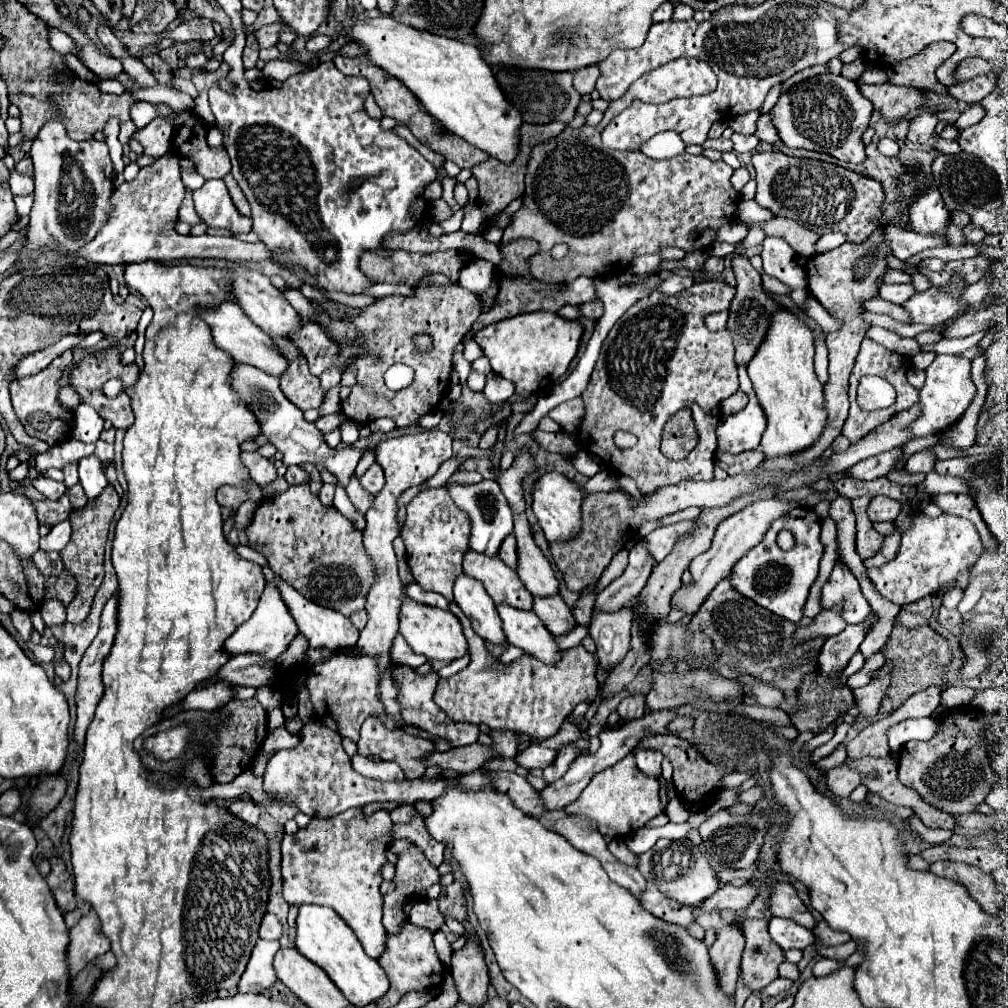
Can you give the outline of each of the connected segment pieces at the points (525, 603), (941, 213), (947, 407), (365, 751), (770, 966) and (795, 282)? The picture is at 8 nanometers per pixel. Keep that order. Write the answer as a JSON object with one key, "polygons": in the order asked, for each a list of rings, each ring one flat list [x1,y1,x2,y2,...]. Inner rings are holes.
{"polygons":[[[466,550,462,570,464,574,480,580,496,604,510,604,520,610,532,608,532,594,526,592,524,584,518,580,518,574,502,564,498,556]],[[928,186,914,196,910,208,910,222,918,234,944,234,950,212,946,210,936,186]],[[938,354,934,362,926,368,926,384,920,390,920,414,916,420,912,420,906,430,910,432,910,438,924,438,928,434,944,432,952,424,956,424,966,408,972,404,976,396,976,386,970,378,970,360,966,356,948,356,948,354]],[[368,716,362,724,358,754,362,756,376,754,382,760,392,760,400,764,400,768,410,780,420,778,424,774,422,764,418,764,418,756,426,756,426,752,432,750,434,750,432,740,412,736,402,728,388,730,378,716]],[[738,916,732,920,732,924,736,924,746,938,746,946,742,952,744,982,746,986,750,986,750,990,760,992,778,978,778,966,784,962,782,948,778,948,778,944,770,940,766,918,752,920,746,916]],[[766,238,762,246,764,248,760,256,764,260,764,272,792,288,790,296,794,304,804,304,808,298,806,292,808,280,806,280,806,270,798,264,796,252,782,238]]]}

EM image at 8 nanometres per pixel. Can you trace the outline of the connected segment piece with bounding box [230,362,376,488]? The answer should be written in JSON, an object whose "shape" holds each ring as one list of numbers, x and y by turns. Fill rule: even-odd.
{"shape":[[234,364,232,372,230,372,230,382,232,382,232,390,238,392,240,400,250,408,250,412,256,416,258,424,260,424,260,430,262,434,270,440,272,446,276,446,278,452,282,452,282,464,284,466,294,466,294,464,304,464,304,462,310,462,310,464,316,464,316,466,322,466,326,468,328,472,332,472,338,480,338,486,346,488,352,474,354,474,354,468,356,464,360,462,360,458,364,456,364,452,376,452,376,446,362,446,362,448,354,448,354,446,348,446,344,450,332,450,328,448,328,444,324,442,322,434,316,430,314,424,306,422,304,416,302,416,302,410,298,410,280,390,280,382,276,376,272,374,266,374,250,364]]}

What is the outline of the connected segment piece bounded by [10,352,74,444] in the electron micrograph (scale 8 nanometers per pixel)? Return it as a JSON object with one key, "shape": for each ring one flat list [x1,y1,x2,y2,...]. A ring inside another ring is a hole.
{"shape":[[64,352,60,358,56,358,48,368,44,368,42,372,34,374,34,376,26,376,26,378,18,378,14,380,14,384,10,384,10,396,12,396,12,406,16,416,20,418,24,430,30,436,36,436,40,440,46,442,64,442,70,438,72,428,74,428,74,414,64,408,58,400,58,392,60,392,60,378,64,368,68,366,68,362,72,362,72,354]]}

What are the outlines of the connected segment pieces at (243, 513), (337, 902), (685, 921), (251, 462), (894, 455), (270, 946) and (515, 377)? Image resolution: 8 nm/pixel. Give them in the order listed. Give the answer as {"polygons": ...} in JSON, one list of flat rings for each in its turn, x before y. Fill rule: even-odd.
{"polygons":[[[242,502,238,512,236,512,236,522,234,522,234,528,236,530,246,530,246,526,250,524,250,518,254,514,254,508,258,506,258,502]],[[348,808,332,818,312,818,306,828,300,828,296,834,284,834,282,838,282,876,284,876,284,900,288,904,320,904,330,906,338,916,354,930,364,952,370,958,378,958,384,952,386,930,382,926,382,866,388,862,386,852,394,844,392,838,392,818,388,810,376,810,364,814,362,808]],[[650,882,646,886,646,894,642,894,642,906,652,916,656,916,660,920,666,920,668,924,678,924,678,926,688,928,692,922,696,922,696,918,694,918,694,914,688,906,682,906,676,900,668,900]],[[244,452,242,456,242,462,246,464,248,472,250,472,250,478,258,484,258,486,268,486,272,480,278,478,276,474,276,466,268,460,268,458,262,458,258,452]],[[894,448,890,452,882,452,872,458,866,458,854,464,850,470,846,470,846,476,854,480,876,480,880,476,886,476,894,468,900,454,902,454,902,448]],[[270,940,256,942,250,962,238,984,240,992,258,994,276,982,276,970,272,966,272,960,274,960,274,954,278,952,278,948,280,948,278,942,270,942]],[[530,312,490,324,476,332,474,340,490,360,494,374,512,380,516,384,516,394,528,396,550,386,554,378,560,378,568,370,570,360,576,356,580,336,582,326,576,320,564,320,552,312]]]}

